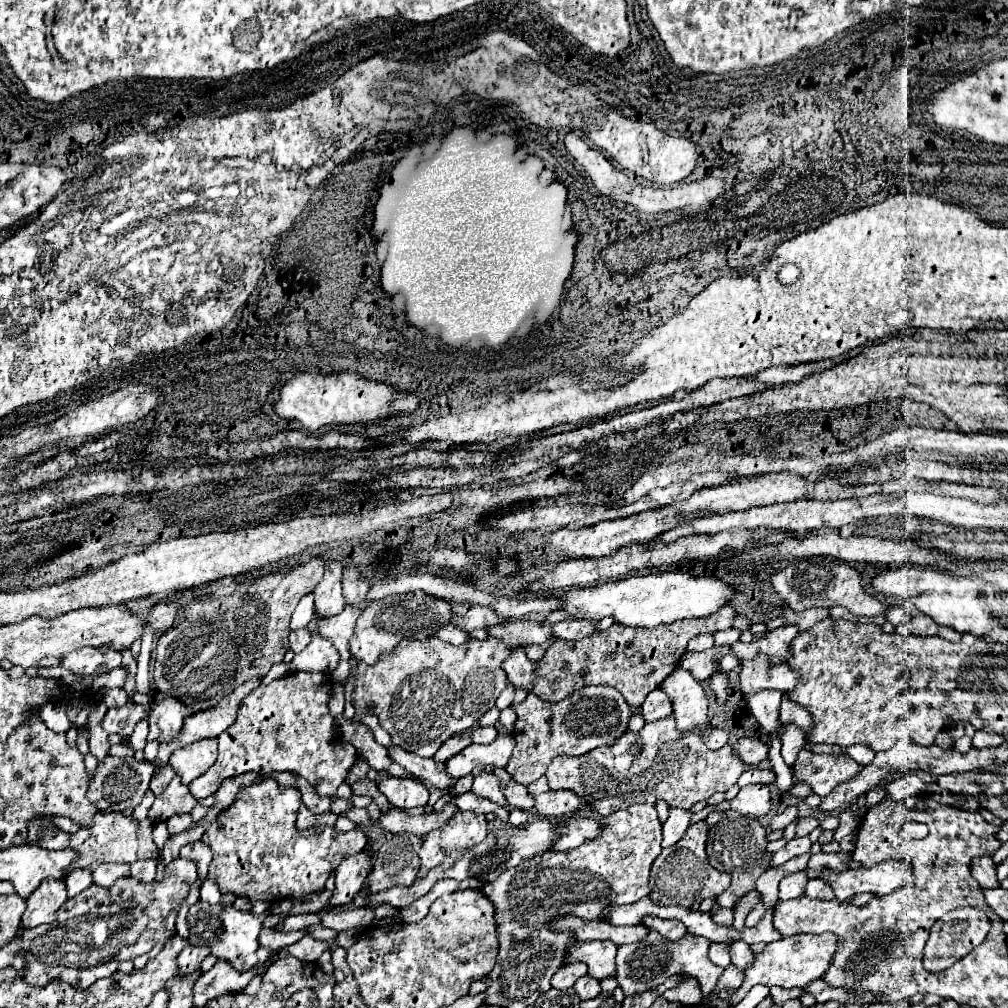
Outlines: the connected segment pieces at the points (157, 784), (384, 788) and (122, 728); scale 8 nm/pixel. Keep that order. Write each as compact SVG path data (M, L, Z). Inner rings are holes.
M170 764L158 768L158 770L154 772L154 776L152 776L150 790L152 790L156 796L160 796L160 794L164 792L164 788L170 784L170 780L172 780L174 776L176 776L176 772L174 772L174 768L172 768Z
M388 776L378 784L378 790L388 798L390 806L408 810L414 806L426 806L428 802L428 790L424 784L410 780L410 778L396 778Z
M126 702L120 708L112 708L106 712L104 716L104 730L106 732L116 732L122 738L128 738L134 730L134 726L140 720L146 720L150 714L150 706L142 706L142 704L134 704L134 702Z

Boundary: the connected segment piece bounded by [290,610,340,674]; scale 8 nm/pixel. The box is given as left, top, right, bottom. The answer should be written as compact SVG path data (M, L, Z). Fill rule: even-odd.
M314 610L314 616L308 624L308 630L314 632L312 642L306 646L306 650L302 650L300 654L294 656L294 660L290 662L290 670L312 670L312 672L328 672L332 674L338 666L340 654L338 650L332 646L332 642L324 636L320 636L318 632L318 622L324 620L326 616L322 616L318 610Z

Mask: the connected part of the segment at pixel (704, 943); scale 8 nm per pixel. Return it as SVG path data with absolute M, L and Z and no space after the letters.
M650 930L648 936L644 940L640 940L640 944L624 944L618 948L618 954L616 954L618 986L624 990L626 996L632 996L632 994L640 994L640 992L646 992L650 988L664 984L674 974L688 974L688 976L698 978L702 996L706 1002L708 994L716 988L716 982L724 972L722 968L712 964L712 960L708 958L710 944L712 942L708 938L694 936L690 932L688 932L688 936L682 936L682 940L672 942L672 940L664 940L664 936L660 936L656 930Z

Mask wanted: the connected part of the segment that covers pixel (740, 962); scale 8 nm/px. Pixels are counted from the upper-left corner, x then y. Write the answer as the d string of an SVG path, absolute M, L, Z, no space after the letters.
M732 942L728 950L730 950L732 964L740 970L746 970L754 962L754 954L746 942Z

